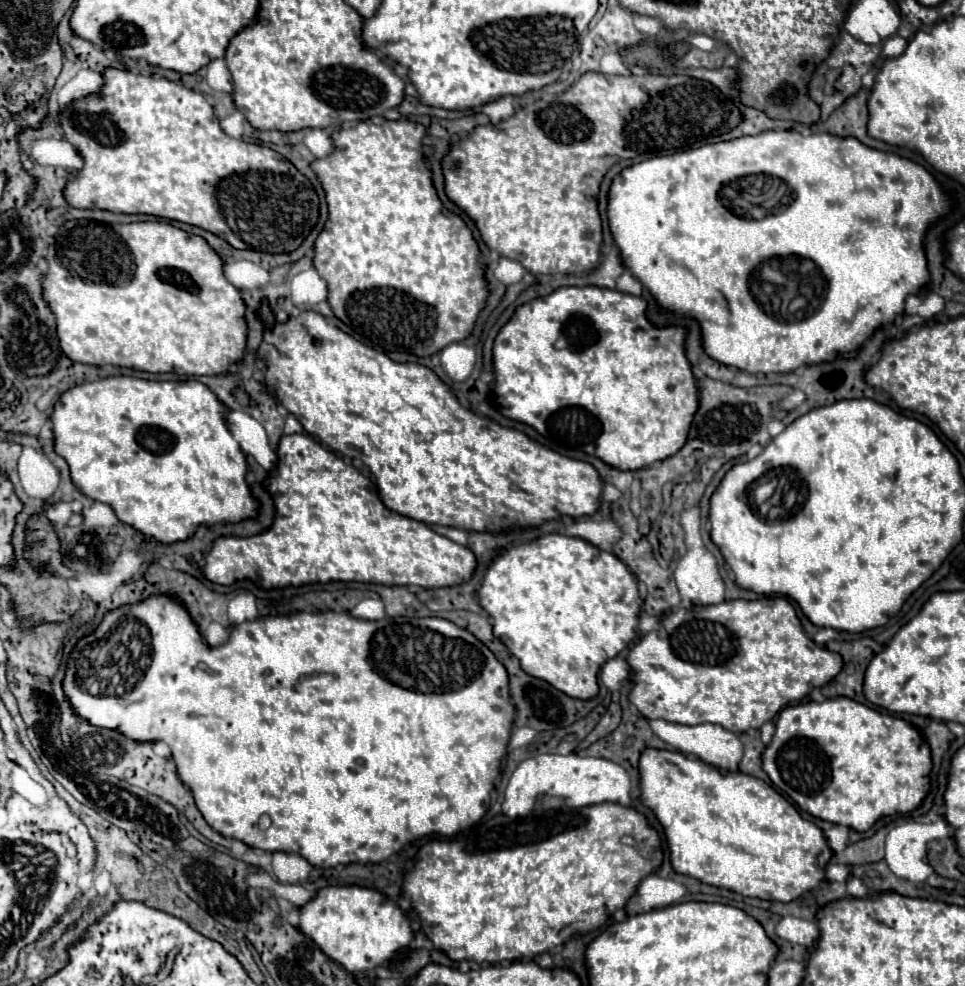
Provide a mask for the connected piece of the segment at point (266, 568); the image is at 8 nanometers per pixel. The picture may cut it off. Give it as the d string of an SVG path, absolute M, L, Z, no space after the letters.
M282 435L276 453L276 467L264 479L264 487L272 495L276 507L272 527L252 537L214 539L212 549L204 555L204 567L200 567L208 581L230 585L238 579L252 579L262 589L328 581L418 585L424 589L436 589L464 583L472 577L476 559L468 547L438 535L426 523L386 509L378 497L376 485L368 477L320 447L320 443L316 443L310 435Z

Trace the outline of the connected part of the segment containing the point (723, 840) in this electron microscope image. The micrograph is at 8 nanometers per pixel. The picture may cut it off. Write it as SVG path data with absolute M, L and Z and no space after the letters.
M646 747L642 751L638 769L640 769L640 801L642 801L642 805L650 807L654 811L656 819L660 821L660 825L664 829L664 835L666 835L668 851L670 851L670 863L672 863L672 869L676 873L694 877L694 879L698 879L702 883L708 883L708 885L714 885L714 887L724 887L724 889L736 891L736 893L740 893L744 897L758 897L758 899L770 899L770 901L782 901L782 903L788 903L788 901L796 899L804 891L808 891L808 889L816 887L820 881L824 881L824 865L830 861L832 851L830 851L822 831L812 821L802 819L802 815L778 791L774 791L762 779L756 779L756 777L740 773L740 771L734 771L734 773L730 771L730 773L722 775L716 767L712 767L712 765L708 765L708 763L696 759L696 757L686 757L680 751L650 749L650 747Z

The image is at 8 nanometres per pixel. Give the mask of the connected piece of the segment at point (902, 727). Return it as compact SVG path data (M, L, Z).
M834 697L834 699L826 699L822 703L800 703L800 705L790 705L790 707L784 707L778 715L778 721L776 721L776 733L770 741L770 745L766 745L764 753L762 753L762 769L768 773L768 777L772 779L772 783L784 791L804 813L810 813L812 817L818 817L818 819L824 819L824 821L830 821L830 823L836 823L836 825L844 825L844 827L852 827L856 831L868 831L876 819L884 817L884 815L894 815L894 813L910 813L914 811L922 799L926 797L928 789L930 789L930 779L928 779L928 773L932 769L932 759L930 759L930 747L926 745L924 737L904 719L900 717L892 717L892 715L886 715L886 713L880 713L880 711L874 711L854 699L848 699L848 697Z

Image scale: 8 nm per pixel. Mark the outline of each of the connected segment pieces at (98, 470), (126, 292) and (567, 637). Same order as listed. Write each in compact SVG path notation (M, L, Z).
M124 375L88 381L60 395L50 421L54 451L70 465L72 483L86 497L110 505L122 523L162 543L188 539L204 523L234 523L258 513L244 481L246 457L226 427L222 403L200 381L146 381Z
M72 219L60 227L60 235L54 237L54 245L48 247L48 271L44 275L44 301L48 303L52 315L56 315L56 331L60 339L60 347L64 355L72 361L88 363L88 365L120 365L120 367L134 367L140 371L150 373L168 373L174 371L178 375L220 375L226 373L226 367L240 361L246 347L246 321L244 321L244 301L240 291L226 281L222 273L222 259L216 251L196 235L188 235L186 231L172 227L160 221L146 221L146 223L126 223L126 225L108 225L90 219Z
M548 533L498 553L482 579L478 603L494 619L494 637L510 649L528 675L552 683L552 687L574 699L592 699L598 695L596 677L602 663L624 651L636 637L642 597L632 573L612 551L604 551L580 537Z

